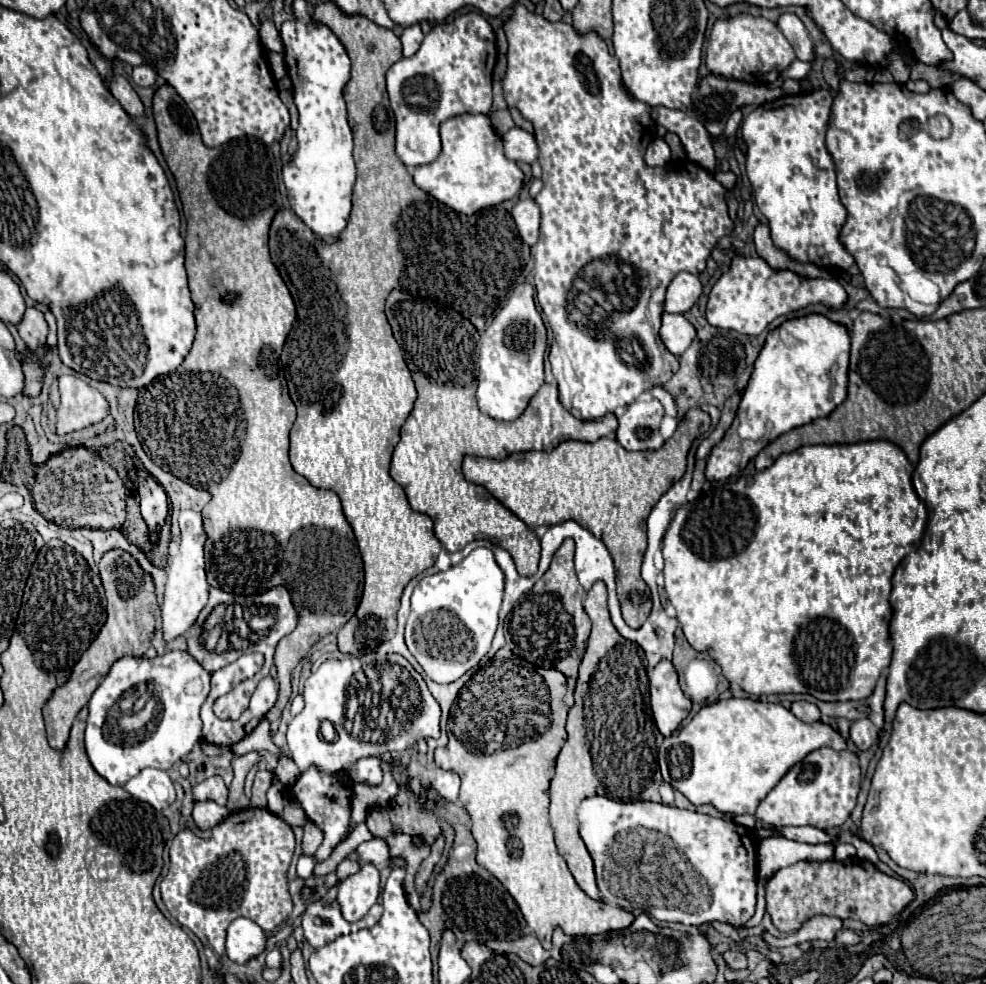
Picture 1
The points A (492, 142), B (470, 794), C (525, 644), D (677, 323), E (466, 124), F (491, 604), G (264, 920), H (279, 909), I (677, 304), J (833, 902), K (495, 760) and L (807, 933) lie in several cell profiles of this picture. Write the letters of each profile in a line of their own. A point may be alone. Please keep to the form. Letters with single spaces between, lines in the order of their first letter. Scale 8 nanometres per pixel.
A E
B K
C
D
F
G H
I
J
L

